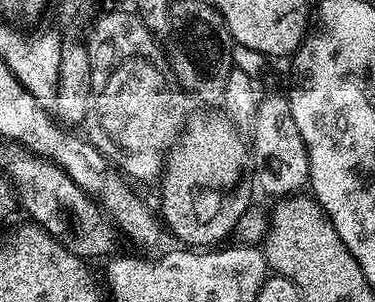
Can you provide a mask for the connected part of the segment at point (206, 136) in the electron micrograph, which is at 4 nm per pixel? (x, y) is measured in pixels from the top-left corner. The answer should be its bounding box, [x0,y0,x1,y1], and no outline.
[158,115,253,249]

